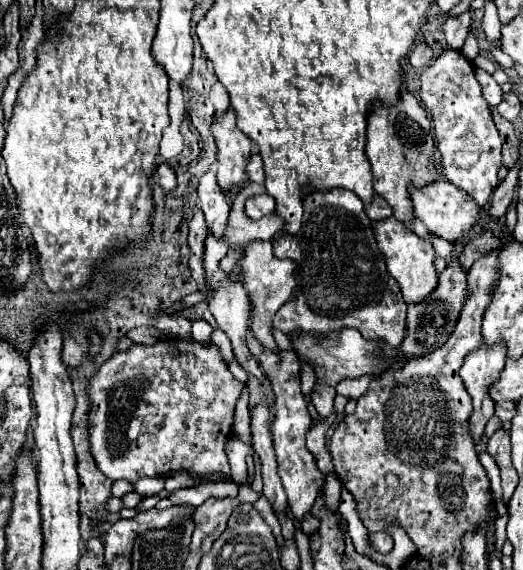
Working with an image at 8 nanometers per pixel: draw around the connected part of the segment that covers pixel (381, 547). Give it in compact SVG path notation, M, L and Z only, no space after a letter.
M378 531L376 535L368 535L368 541L370 541L370 547L376 553L388 553L392 549L392 545L394 545L392 537L386 531Z

